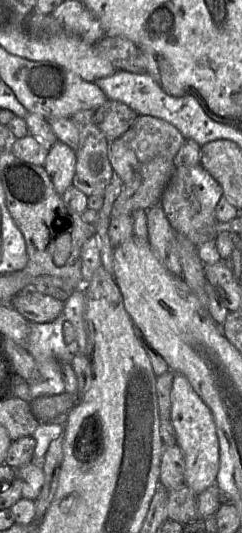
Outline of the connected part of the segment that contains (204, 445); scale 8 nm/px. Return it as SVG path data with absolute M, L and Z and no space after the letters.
M173 373L170 420L176 434L177 446L184 456L185 485L198 495L216 483L220 465L219 440L210 408L194 391L188 379L179 373Z

